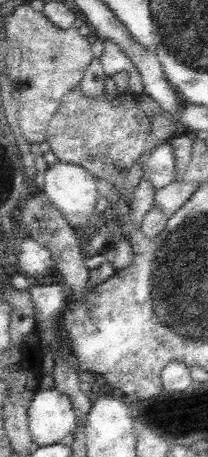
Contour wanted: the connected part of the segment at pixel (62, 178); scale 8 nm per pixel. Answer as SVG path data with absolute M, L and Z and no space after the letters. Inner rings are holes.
M59 161L54 166L46 169L42 189L48 200L59 209L74 229L85 232L91 228L94 206L99 197L97 178L94 175L90 174L79 164Z

